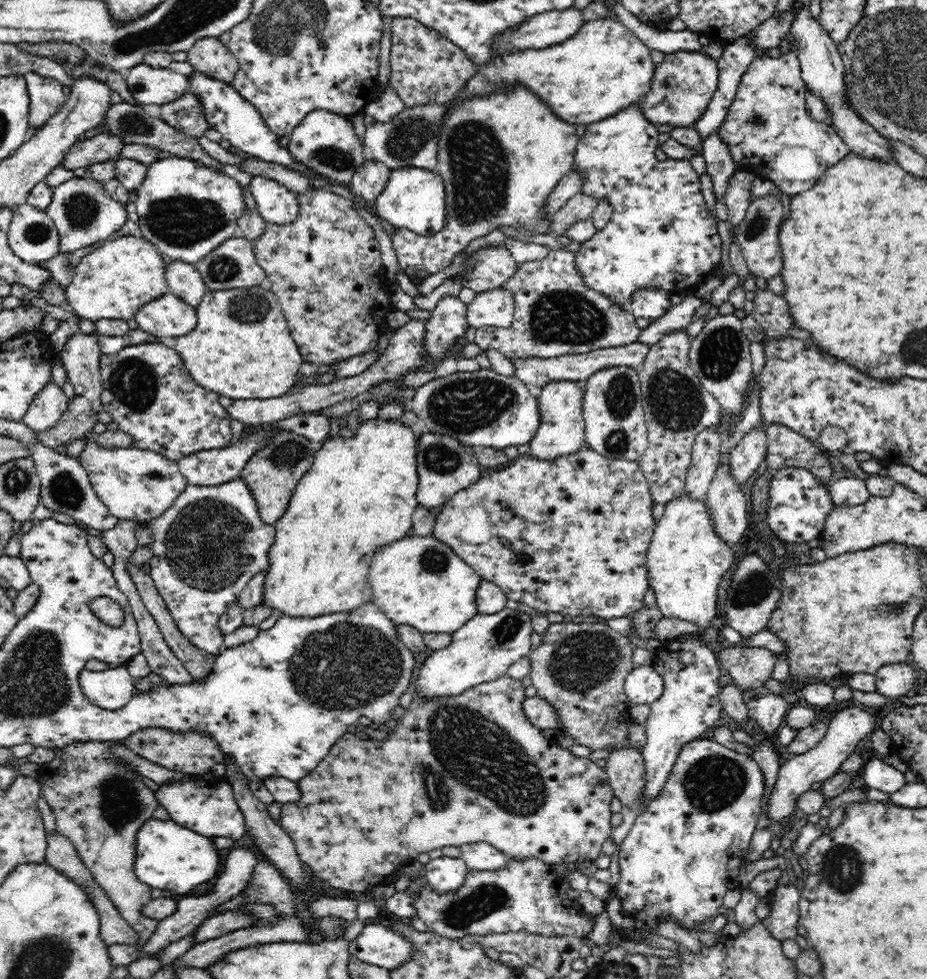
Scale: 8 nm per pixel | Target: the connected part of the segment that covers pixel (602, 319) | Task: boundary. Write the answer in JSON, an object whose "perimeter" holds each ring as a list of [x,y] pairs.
{"perimeter":[[[550,251],[544,260],[518,263],[518,271],[502,289],[508,289],[515,297],[513,321],[506,328],[485,326],[476,329],[474,342],[482,351],[498,350],[507,358],[554,358],[557,356],[582,354],[601,348],[626,346],[637,342],[642,328],[636,325],[635,317],[620,305],[608,301],[608,297],[588,288],[576,271],[576,252]]]}

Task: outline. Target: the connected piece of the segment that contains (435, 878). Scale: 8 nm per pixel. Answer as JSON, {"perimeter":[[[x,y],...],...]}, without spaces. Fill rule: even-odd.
{"perimeter":[[[448,856],[432,859],[424,868],[426,882],[438,893],[455,891],[464,882],[469,871],[461,857]]]}

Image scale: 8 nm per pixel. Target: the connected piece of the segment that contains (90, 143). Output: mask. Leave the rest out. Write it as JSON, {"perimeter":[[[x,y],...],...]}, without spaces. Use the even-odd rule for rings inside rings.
{"perimeter":[[[96,134],[85,141],[73,144],[70,152],[64,156],[64,160],[58,166],[74,170],[110,160],[116,161],[122,148],[124,148],[124,139],[118,135]]]}

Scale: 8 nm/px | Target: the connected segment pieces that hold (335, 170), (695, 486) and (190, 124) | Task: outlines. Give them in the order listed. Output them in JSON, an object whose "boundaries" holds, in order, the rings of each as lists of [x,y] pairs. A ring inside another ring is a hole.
{"boundaries":[[[[324,109],[309,112],[302,119],[302,122],[289,134],[287,151],[295,162],[313,170],[316,174],[323,174],[346,184],[352,180],[353,174],[367,158],[367,151],[356,137],[351,118]]],[[[714,426],[705,428],[696,435],[685,478],[685,492],[694,499],[704,499],[707,495],[720,460],[720,434]]],[[[186,91],[180,98],[165,105],[160,105],[161,119],[197,139],[204,136],[204,132],[211,128],[204,116],[202,103],[196,93]]]]}

